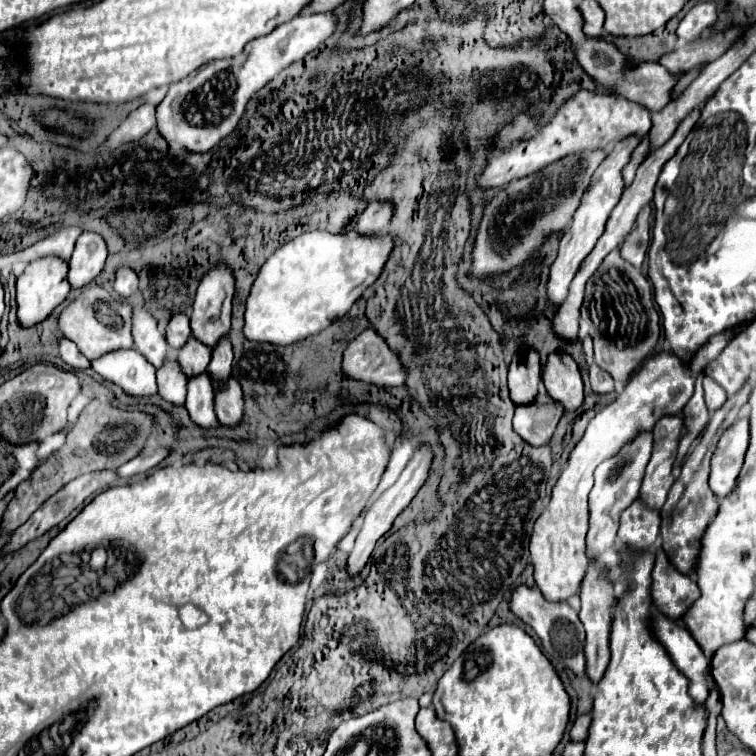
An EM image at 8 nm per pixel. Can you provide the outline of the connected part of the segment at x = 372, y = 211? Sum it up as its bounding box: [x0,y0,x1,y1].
[355,202,389,236]

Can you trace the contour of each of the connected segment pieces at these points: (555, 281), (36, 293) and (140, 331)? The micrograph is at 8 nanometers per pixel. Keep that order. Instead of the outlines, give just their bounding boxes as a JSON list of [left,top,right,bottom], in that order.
[[547,138,637,308],[17,256,71,328],[133,306,171,368]]

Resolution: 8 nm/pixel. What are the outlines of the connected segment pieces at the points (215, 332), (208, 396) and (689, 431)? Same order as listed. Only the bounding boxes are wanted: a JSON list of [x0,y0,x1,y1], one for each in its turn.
[[191,264,235,348],[185,374,219,430],[675,374,711,468]]

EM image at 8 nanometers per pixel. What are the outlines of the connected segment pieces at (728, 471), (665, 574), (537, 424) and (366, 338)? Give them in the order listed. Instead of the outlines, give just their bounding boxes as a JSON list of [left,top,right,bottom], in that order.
[[709,420,747,498],[651,550,701,618],[513,388,563,446],[343,328,407,386]]

